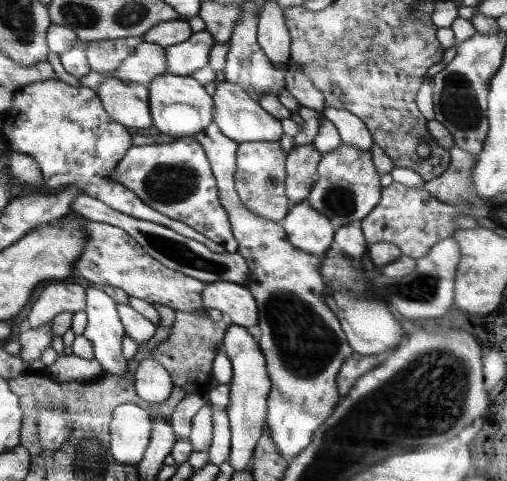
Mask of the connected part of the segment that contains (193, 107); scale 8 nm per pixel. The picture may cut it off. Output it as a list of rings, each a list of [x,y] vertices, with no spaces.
[[[166,73],[149,85],[149,107],[152,126],[161,133],[181,137],[195,136],[213,123],[214,102],[209,95],[210,87],[203,87],[191,76]]]

